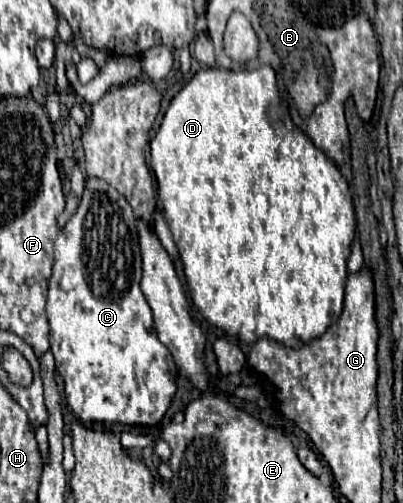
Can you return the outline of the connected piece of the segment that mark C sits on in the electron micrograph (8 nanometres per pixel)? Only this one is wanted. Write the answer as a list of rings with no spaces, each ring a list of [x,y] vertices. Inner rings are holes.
[[[87,178],[77,212],[65,228],[61,228],[55,240],[53,274],[49,278],[47,294],[47,318],[51,326],[51,352],[55,356],[55,368],[65,382],[67,404],[83,424],[117,422],[129,426],[155,426],[169,410],[169,400],[177,390],[177,368],[171,354],[157,338],[151,308],[139,288],[139,282],[141,252],[133,210],[125,196],[121,196],[105,180]]]

